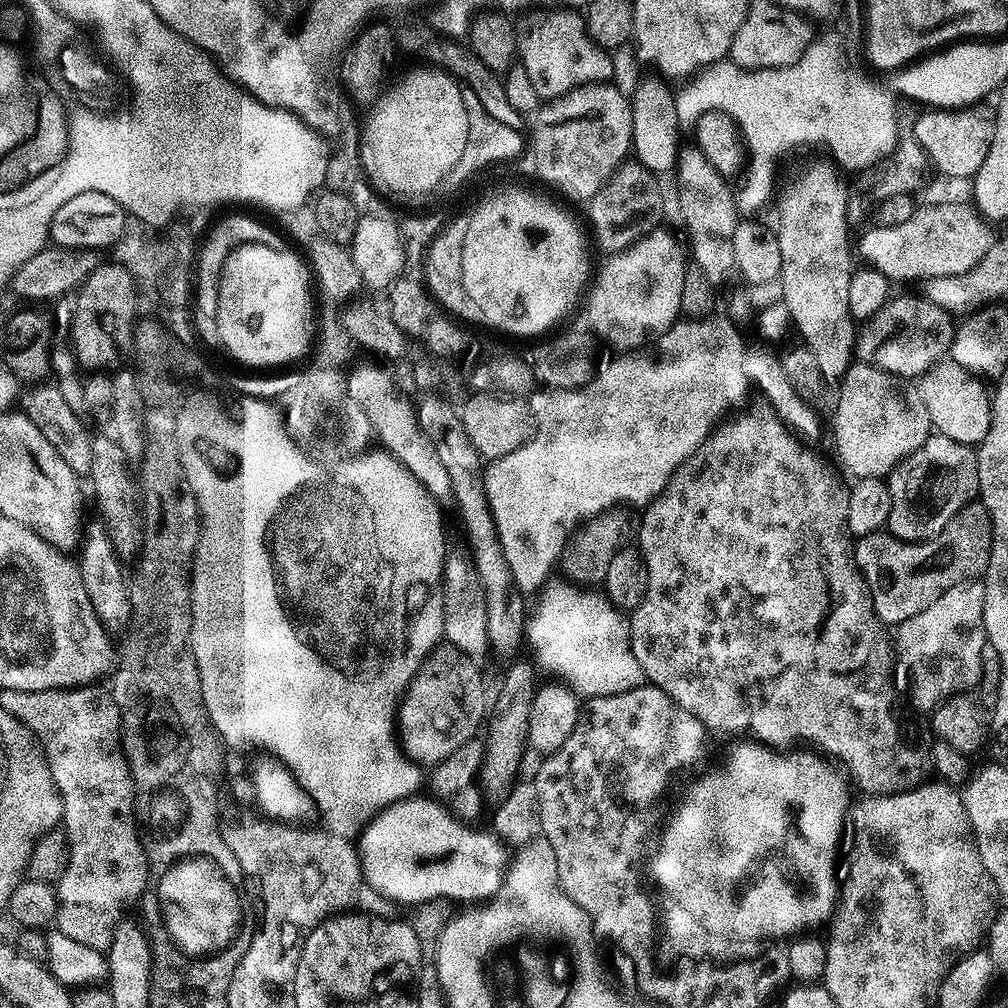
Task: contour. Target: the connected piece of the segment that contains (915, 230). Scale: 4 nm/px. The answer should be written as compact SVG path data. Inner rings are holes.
M928 204L925 206L917 207L914 214L910 214L909 220L901 222L898 226L890 226L889 228L882 228L879 226L872 226L867 229L868 233L860 240L860 252L858 248L858 256L860 256L865 265L870 268L876 268L889 282L896 282L896 280L921 280L927 282L934 278L946 278L954 274L966 274L966 270L970 270L970 266L978 266L978 262L982 262L982 254L986 254L986 250L990 250L992 241L994 239L993 233L988 233L989 225L981 218L980 214L976 212L973 207L964 204Z

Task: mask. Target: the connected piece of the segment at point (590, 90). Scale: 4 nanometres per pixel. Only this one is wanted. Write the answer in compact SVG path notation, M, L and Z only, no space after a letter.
M612 82L584 84L565 96L547 101L534 117L536 125L532 128L532 140L530 136L530 152L532 148L536 172L546 183L553 184L562 195L572 200L592 200L632 152L632 101L614 85Z

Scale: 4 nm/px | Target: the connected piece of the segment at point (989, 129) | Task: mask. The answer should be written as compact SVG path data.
M979 102L963 108L936 108L924 110L916 120L911 135L928 156L929 165L944 176L975 176L978 166L986 159L990 142L994 142L996 109Z

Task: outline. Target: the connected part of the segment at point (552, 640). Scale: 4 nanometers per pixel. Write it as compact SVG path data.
M559 583L543 589L540 609L533 616L531 613L526 624L526 640L536 647L535 659L556 672L565 672L584 698L613 696L641 687L645 683L644 671L638 666L638 658L634 658L625 615L599 591Z

